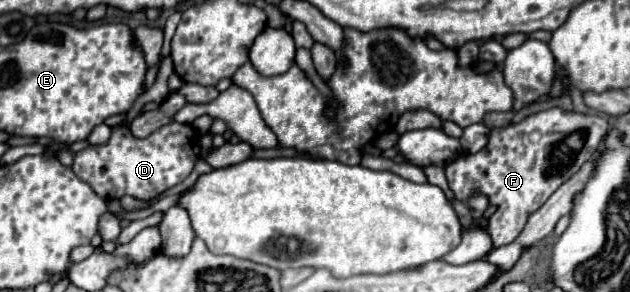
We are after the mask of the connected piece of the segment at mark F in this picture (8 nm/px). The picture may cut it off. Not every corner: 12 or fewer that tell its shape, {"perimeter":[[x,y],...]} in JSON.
{"perimeter":[[549,108],[449,162],[457,200],[497,206],[489,236],[527,218],[595,154],[609,122]]}

